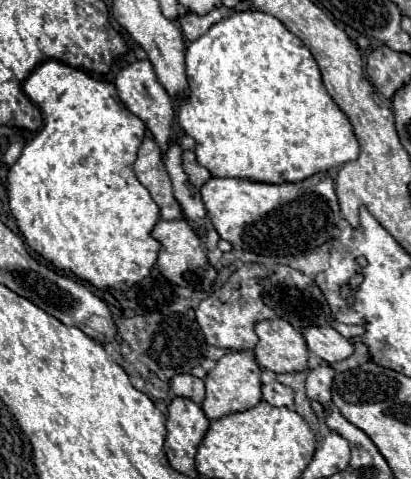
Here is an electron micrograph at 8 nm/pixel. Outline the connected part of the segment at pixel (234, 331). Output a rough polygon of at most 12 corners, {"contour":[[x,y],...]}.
{"contour":[[245,265],[199,303],[209,345],[253,351],[257,321],[275,317]]}

